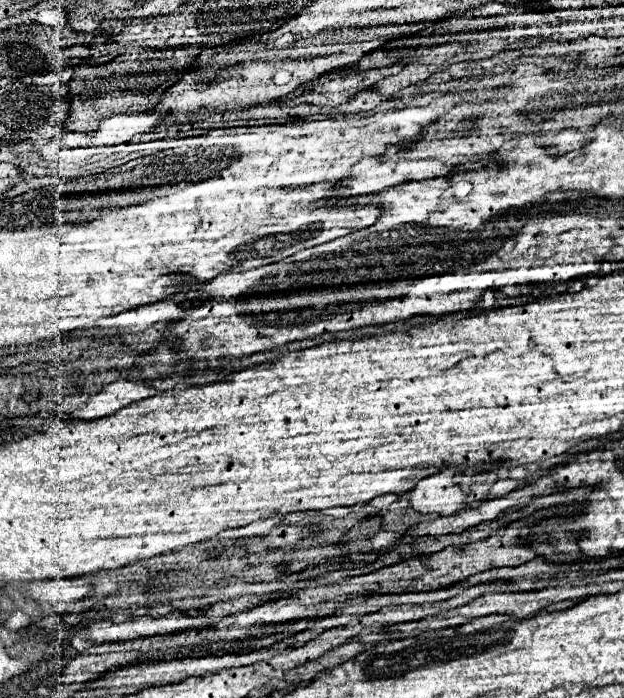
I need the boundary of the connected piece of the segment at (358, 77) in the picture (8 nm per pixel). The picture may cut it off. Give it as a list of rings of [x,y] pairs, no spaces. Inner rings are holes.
[[[395,64],[395,66],[373,68],[373,70],[358,74],[350,73],[346,77],[337,76],[329,82],[321,80],[315,84],[307,84],[295,96],[291,96],[291,100],[287,100],[287,104],[291,104],[291,106],[319,104],[319,106],[335,107],[345,103],[360,91],[371,90],[379,80],[383,80],[391,74],[399,74],[401,68],[403,68],[401,64]]]

